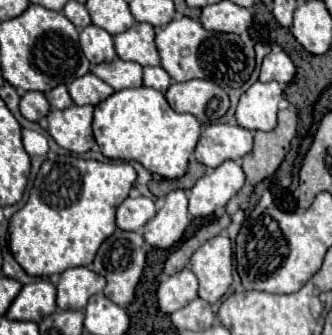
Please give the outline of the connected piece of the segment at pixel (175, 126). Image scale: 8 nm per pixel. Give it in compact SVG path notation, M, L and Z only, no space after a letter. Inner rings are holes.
M150 87L116 91L94 107L92 121L96 143L108 159L138 161L150 173L176 179L186 173L190 155L200 137L200 123L190 113L176 113L166 97Z

